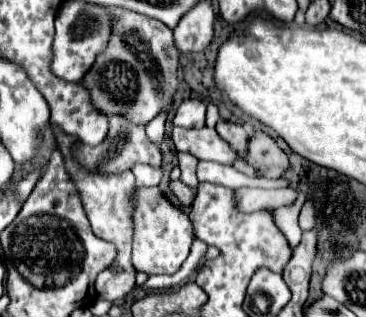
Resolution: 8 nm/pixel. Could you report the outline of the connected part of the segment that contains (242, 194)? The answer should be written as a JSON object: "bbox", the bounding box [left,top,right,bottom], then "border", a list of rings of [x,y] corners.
{"bbox":[233,187,297,213],"border":[[[243,187],[233,193],[235,207],[241,213],[251,213],[261,207],[289,207],[297,199],[295,189],[251,189]]]}

